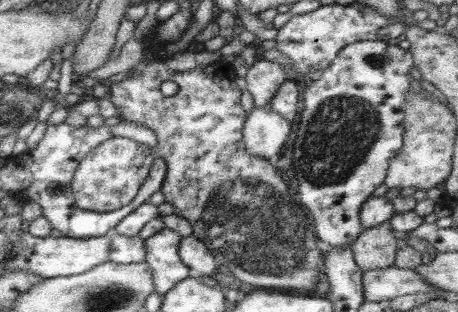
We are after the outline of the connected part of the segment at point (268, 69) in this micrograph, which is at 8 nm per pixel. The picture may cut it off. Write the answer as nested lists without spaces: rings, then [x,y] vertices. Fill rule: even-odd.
[[[257,55],[254,63],[245,74],[246,91],[252,97],[254,107],[269,105],[272,95],[286,80],[286,68]]]

